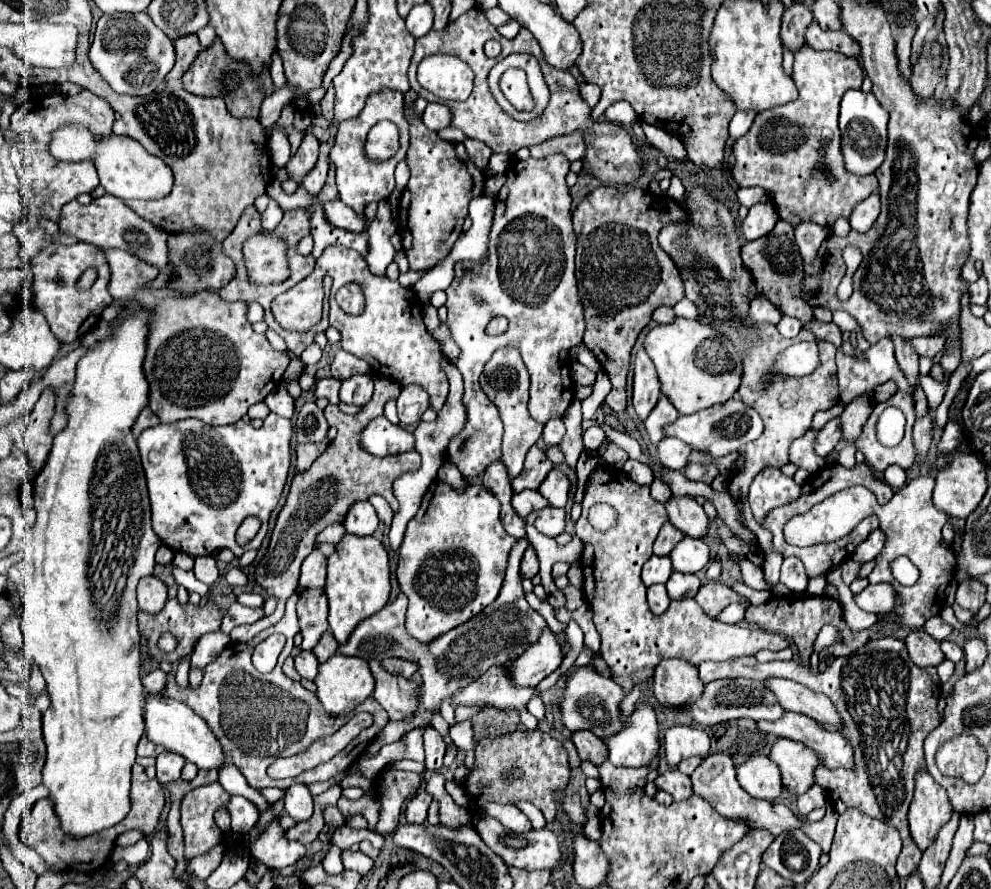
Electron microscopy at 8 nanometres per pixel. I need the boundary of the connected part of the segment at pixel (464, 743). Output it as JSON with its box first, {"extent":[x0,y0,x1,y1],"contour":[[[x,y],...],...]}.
{"extent":[449,720,475,770],"contour":[[[471,720],[455,724],[449,728],[449,738],[453,740],[453,744],[457,748],[467,750],[467,758],[465,764],[469,770],[475,768],[475,758],[473,758],[473,750],[475,750],[475,742],[473,742],[473,728],[471,728]]]}

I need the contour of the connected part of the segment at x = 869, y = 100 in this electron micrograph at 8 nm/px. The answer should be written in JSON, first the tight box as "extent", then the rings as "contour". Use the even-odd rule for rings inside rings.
{"extent":[839,90,889,174],"contour":[[[847,90],[843,100],[841,100],[841,116],[839,116],[839,128],[841,128],[841,154],[843,154],[843,162],[845,168],[851,174],[873,174],[885,158],[885,150],[887,150],[887,120],[889,114],[887,110],[883,110],[883,106],[879,106],[877,98],[869,92],[861,92],[861,90]]]}

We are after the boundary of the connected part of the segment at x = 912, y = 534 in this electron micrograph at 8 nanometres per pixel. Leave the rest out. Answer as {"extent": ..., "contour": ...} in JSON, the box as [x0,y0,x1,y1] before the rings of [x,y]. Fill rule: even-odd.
{"extent":[869,476,957,630],"contour":[[[919,476],[907,482],[899,492],[895,492],[895,496],[887,504],[879,506],[879,514],[877,514],[881,530],[887,536],[887,544],[883,552],[877,556],[877,566],[869,574],[869,582],[887,582],[895,588],[897,600],[895,600],[895,608],[891,610],[891,614],[895,616],[893,624],[901,628],[907,626],[911,630],[921,628],[933,616],[933,606],[935,612],[939,612],[939,602],[945,602],[943,590],[953,580],[953,572],[957,566],[951,544],[947,544],[941,536],[941,528],[949,520],[949,516],[943,514],[943,510],[935,508],[931,500],[933,486],[935,480],[931,476]],[[897,556],[907,556],[919,568],[919,580],[913,586],[901,586],[893,578],[889,570],[889,562],[893,562]]]}

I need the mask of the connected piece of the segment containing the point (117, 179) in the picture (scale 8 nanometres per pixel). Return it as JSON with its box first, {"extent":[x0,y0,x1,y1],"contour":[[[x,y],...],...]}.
{"extent":[49,124,173,200],"contour":[[[67,124],[53,134],[49,150],[57,160],[67,160],[67,162],[93,158],[101,178],[101,186],[105,188],[107,194],[117,196],[121,200],[159,200],[167,196],[173,188],[171,168],[161,158],[149,154],[137,140],[127,136],[111,134],[109,138],[97,140],[87,128]]]}

